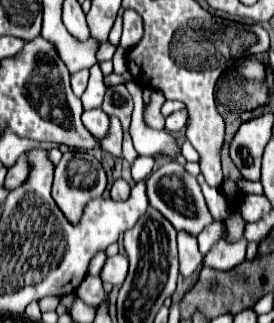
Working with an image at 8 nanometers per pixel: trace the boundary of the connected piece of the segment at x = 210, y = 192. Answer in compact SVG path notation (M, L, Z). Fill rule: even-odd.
M201 174L197 176L197 180L199 180L199 186L203 188L203 196L205 196L205 200L207 200L207 206L211 208L211 216L213 216L215 220L225 220L225 218L229 216L229 208L227 208L225 198L221 196L221 192L219 192L217 188L211 188Z

